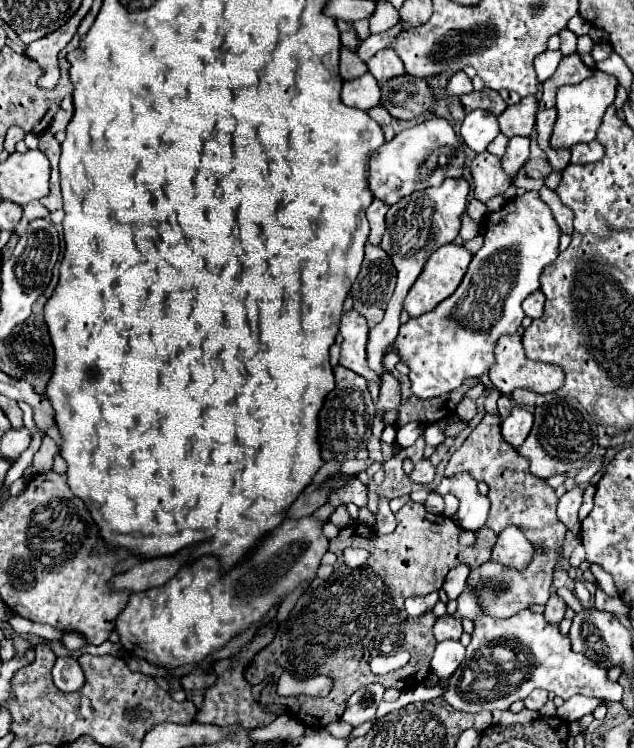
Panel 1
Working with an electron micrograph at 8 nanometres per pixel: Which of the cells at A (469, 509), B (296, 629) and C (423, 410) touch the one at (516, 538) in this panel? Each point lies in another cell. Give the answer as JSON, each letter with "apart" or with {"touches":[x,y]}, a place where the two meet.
{"A":"apart","B":{"touches":[492,546]},"C":"apart"}

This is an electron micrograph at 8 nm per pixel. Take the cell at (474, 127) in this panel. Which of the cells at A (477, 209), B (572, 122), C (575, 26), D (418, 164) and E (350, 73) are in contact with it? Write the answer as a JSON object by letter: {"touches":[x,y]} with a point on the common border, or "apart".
{"A":"apart","B":"apart","C":"apart","D":{"touches":[463,142]},"E":"apart"}

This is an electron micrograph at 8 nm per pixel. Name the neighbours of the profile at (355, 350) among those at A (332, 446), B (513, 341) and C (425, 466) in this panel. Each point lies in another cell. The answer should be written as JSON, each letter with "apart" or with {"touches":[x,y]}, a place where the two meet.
{"A":{"touches":[354,371]},"B":"apart","C":"apart"}

